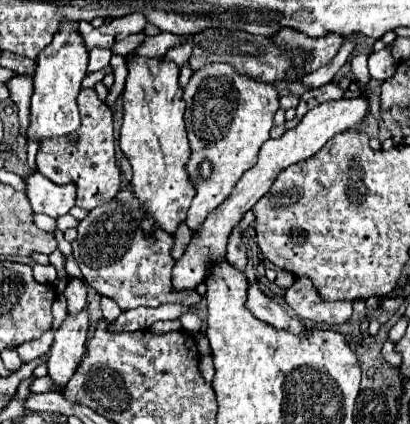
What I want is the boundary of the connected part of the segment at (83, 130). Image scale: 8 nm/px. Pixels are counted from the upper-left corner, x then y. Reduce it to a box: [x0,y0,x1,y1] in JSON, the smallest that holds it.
[36,89,120,209]

